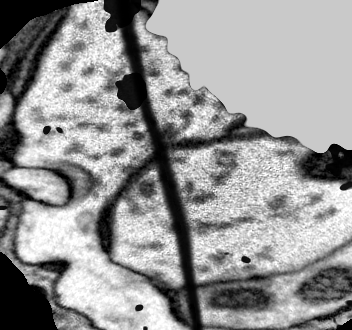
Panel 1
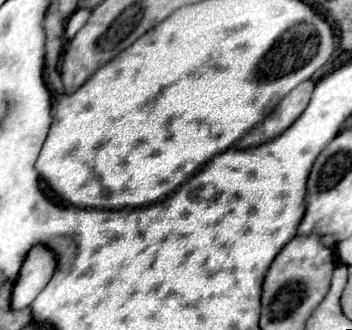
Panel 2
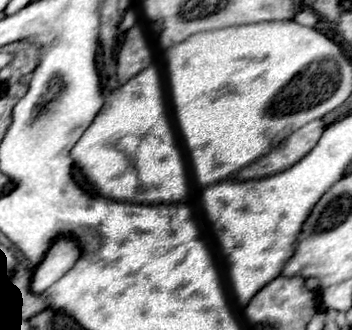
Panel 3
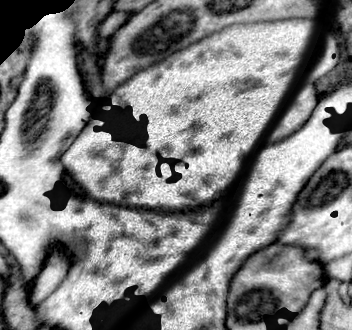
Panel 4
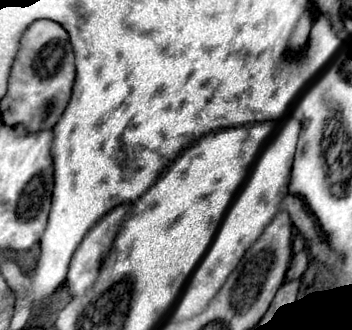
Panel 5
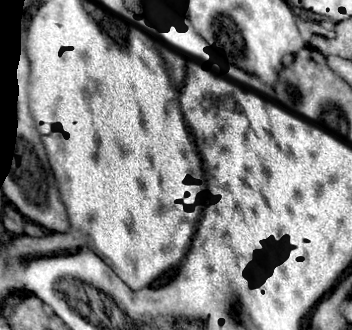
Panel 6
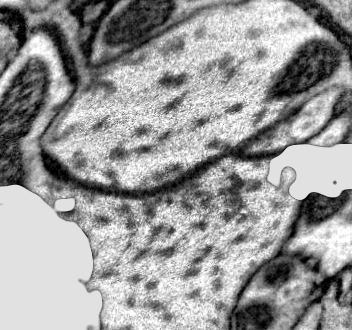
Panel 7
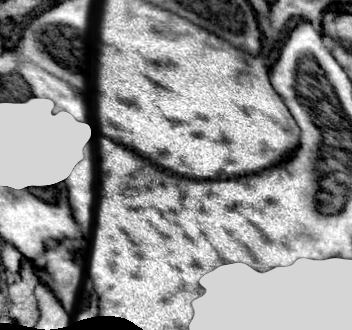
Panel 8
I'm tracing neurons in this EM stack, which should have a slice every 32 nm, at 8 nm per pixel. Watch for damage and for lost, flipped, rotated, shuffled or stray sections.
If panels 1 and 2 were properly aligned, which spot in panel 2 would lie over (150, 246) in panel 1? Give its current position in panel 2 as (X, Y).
(71, 149)

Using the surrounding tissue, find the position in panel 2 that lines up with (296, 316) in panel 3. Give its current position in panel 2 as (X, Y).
(318, 273)

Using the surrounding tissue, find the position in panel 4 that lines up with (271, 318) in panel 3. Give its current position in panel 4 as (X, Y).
(270, 284)

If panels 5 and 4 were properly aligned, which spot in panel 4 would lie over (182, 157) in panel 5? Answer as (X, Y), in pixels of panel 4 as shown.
(206, 199)

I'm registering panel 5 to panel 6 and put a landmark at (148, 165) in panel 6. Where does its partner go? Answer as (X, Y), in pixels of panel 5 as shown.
(213, 196)

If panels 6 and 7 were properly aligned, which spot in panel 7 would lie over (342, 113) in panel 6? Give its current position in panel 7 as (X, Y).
(265, 324)

